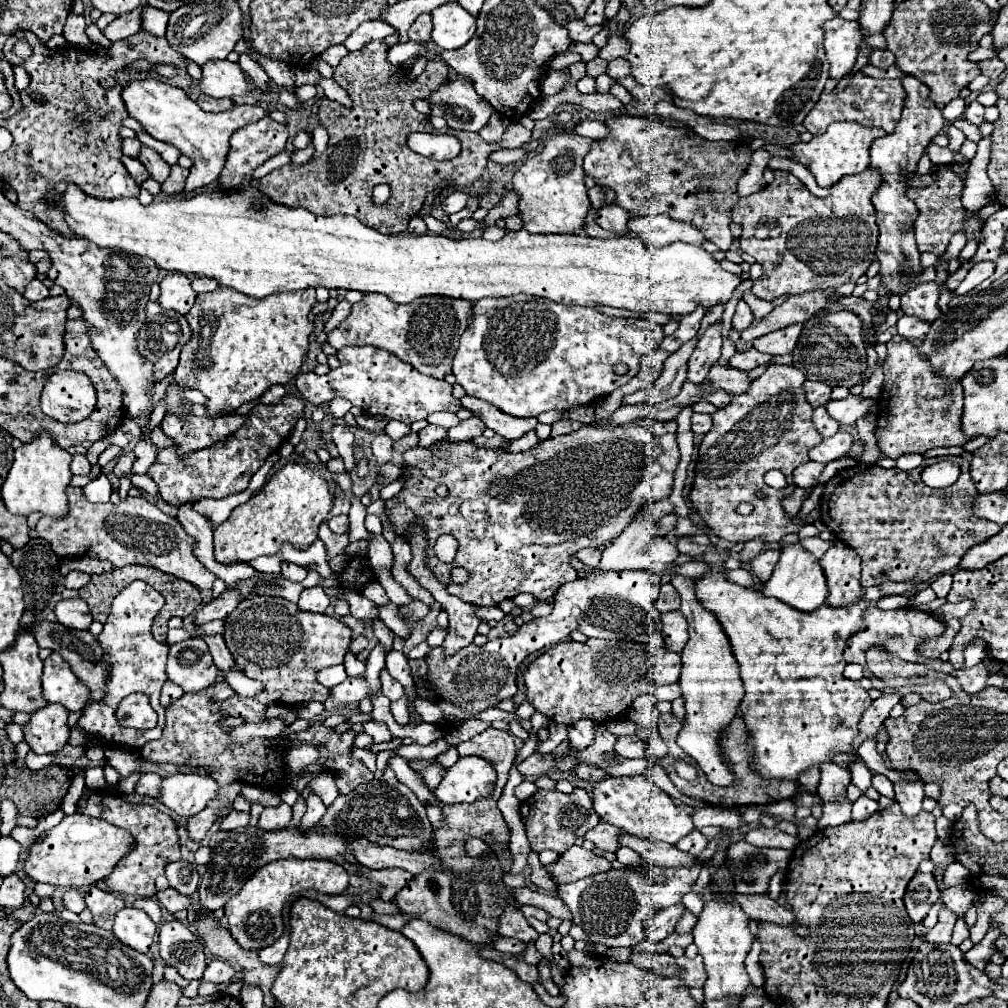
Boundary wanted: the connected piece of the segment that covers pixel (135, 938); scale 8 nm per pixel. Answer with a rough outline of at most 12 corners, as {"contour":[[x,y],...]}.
{"contour":[[135,907],[115,915],[115,937],[149,953],[157,925]]}

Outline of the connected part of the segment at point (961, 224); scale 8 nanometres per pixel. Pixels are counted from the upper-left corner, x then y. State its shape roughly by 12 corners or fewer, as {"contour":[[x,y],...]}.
{"contour":[[937,165],[929,187],[907,187],[919,209],[921,253],[943,255],[963,231],[979,241],[979,211],[967,217],[961,177]]}

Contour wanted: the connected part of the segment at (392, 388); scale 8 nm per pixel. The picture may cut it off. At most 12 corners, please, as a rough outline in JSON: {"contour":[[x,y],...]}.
{"contour":[[343,347],[341,367],[299,373],[315,405],[345,397],[407,425],[457,413],[445,379],[377,347]]}

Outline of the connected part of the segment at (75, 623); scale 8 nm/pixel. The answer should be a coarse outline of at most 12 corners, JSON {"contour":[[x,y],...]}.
{"contour":[[61,599],[57,621],[71,629],[89,629],[91,611],[83,599]]}

